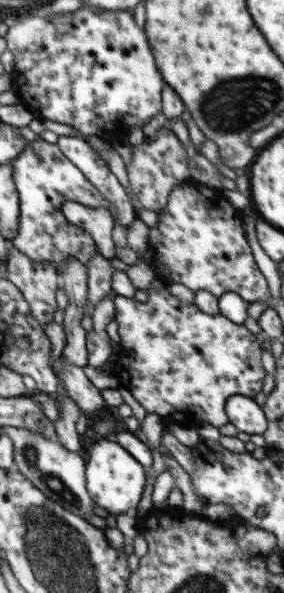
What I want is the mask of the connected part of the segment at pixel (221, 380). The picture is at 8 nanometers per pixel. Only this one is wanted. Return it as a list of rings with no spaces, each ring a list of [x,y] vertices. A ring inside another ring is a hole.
[[[168,286],[160,288],[160,290],[148,290],[148,300],[146,302],[139,302],[136,299],[126,298],[118,295],[114,298],[115,306],[115,320],[118,323],[118,333],[120,339],[122,339],[121,347],[121,366],[119,371],[120,386],[131,391],[132,397],[147,409],[147,413],[154,413],[162,416],[167,422],[177,422],[182,427],[194,427],[198,430],[199,427],[208,423],[208,425],[214,425],[214,427],[220,428],[229,422],[228,415],[226,413],[226,400],[233,395],[244,395],[246,397],[254,398],[262,391],[262,383],[266,371],[262,366],[262,352],[264,350],[261,343],[258,342],[256,334],[250,332],[244,324],[238,324],[230,321],[221,314],[209,315],[204,311],[201,311],[194,303],[187,305],[182,300],[176,298],[174,294],[170,294]]]

